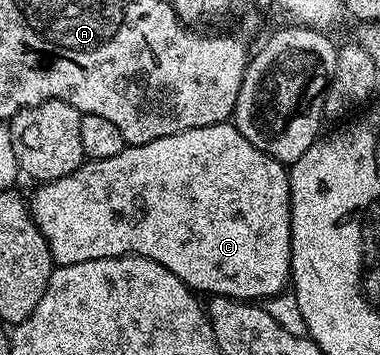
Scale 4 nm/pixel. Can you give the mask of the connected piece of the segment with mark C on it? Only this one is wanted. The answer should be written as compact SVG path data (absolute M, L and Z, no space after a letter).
M233 123L213 124L203 128L184 130L180 134L168 134L168 138L156 138L152 142L132 144L120 154L112 154L112 158L86 160L72 174L59 180L48 180L37 185L34 197L29 197L30 212L34 215L40 234L50 247L55 265L88 262L113 256L143 256L152 262L160 262L176 278L183 280L195 293L210 296L231 296L233 300L243 302L264 302L279 292L287 291L291 283L290 259L292 258L292 218L290 217L290 173L287 165L276 158L256 150L244 134L240 134Z

